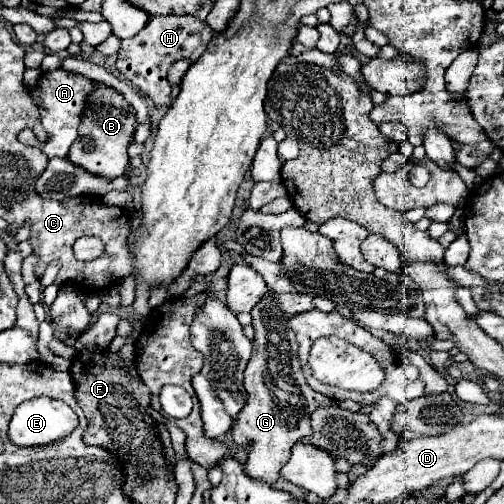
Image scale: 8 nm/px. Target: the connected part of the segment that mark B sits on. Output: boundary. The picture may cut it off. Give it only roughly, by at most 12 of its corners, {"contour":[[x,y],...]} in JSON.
{"contour":[[104,83],[90,93],[70,161],[124,175],[136,111]]}

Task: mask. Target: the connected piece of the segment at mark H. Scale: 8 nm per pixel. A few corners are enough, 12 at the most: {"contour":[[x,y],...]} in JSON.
{"contour":[[156,15],[122,39],[116,69],[170,107],[168,69],[194,63],[216,31],[196,15]]}

